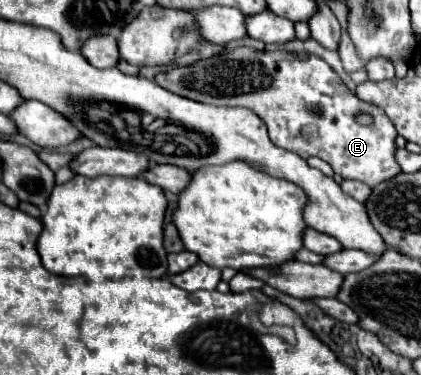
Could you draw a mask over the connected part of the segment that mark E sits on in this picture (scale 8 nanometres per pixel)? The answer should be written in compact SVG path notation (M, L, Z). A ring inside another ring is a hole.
M232 49L188 67L176 67L166 73L158 73L156 83L176 95L200 103L252 109L266 123L270 141L274 145L292 151L302 159L320 157L330 163L334 173L342 175L342 179L356 179L376 187L380 181L388 181L402 171L400 165L396 165L398 133L392 121L388 121L388 115L378 105L360 101L356 93L352 93L342 83L338 73L320 57L278 50L258 51L252 59L236 59L236 49ZM254 63L260 63L262 75L268 75L268 79L264 79L270 83L268 87L260 89L260 85L252 83ZM236 79L242 83L238 85ZM248 81L250 87L246 87ZM358 111L372 113L376 123L372 127L356 125L354 113Z

